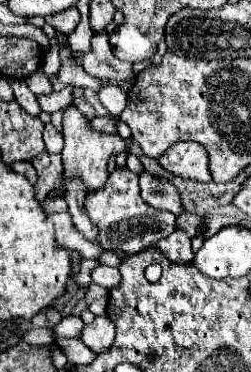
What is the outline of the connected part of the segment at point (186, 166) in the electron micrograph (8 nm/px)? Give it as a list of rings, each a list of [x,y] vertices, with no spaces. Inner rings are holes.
[[[176,143],[164,151],[160,157],[160,165],[184,179],[210,183],[212,175],[208,173],[208,153],[204,153],[202,145],[196,143]]]

